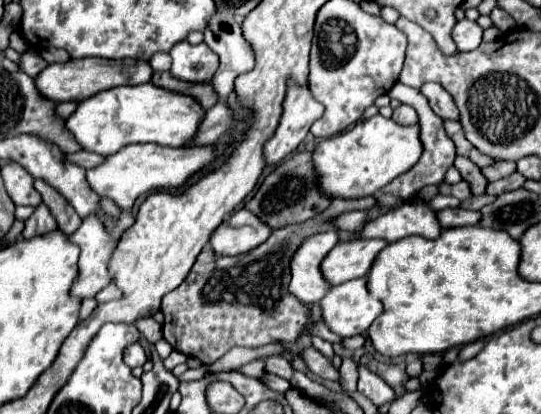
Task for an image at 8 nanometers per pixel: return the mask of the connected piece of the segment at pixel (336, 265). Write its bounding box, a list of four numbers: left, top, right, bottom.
[321,239,387,285]

